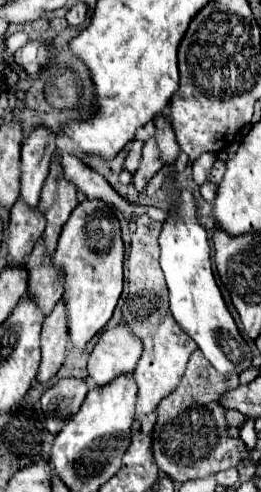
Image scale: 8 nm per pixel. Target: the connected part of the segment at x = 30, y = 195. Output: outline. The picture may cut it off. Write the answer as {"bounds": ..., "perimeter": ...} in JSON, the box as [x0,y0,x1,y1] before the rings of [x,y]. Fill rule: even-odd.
{"bounds":[21,125,55,205],"perimeter":[[[37,125],[23,141],[21,147],[21,199],[27,205],[39,203],[39,193],[43,187],[43,181],[49,173],[51,155],[55,151],[55,133],[47,129],[45,125]]]}

